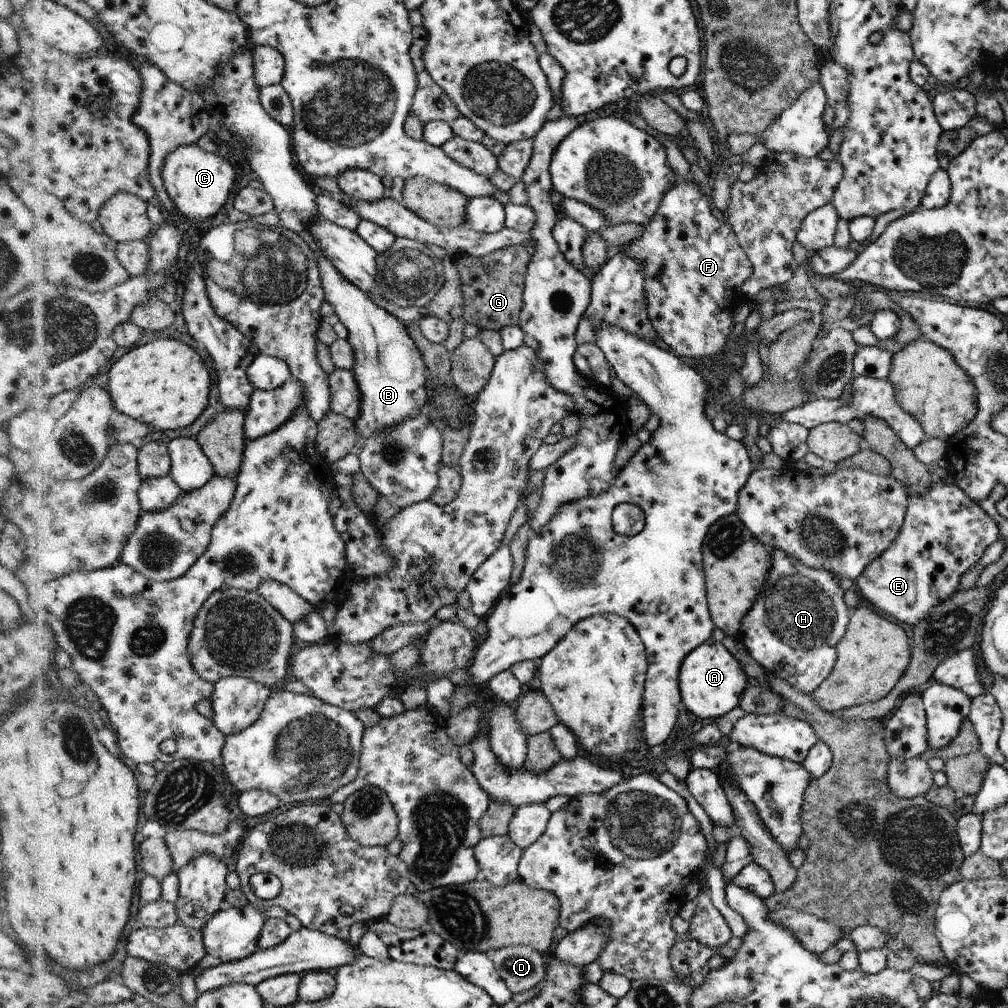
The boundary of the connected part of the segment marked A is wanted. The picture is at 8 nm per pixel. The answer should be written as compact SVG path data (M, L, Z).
M714 640L702 643L685 661L686 664L683 664L680 670L680 691L688 712L702 719L720 718L721 716L730 717L731 710L734 710L734 707L739 704L739 698L749 684L741 664L726 650L726 647L722 643Z

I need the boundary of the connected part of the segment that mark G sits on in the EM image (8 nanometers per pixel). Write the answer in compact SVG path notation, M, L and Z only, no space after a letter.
M512 245L505 249L496 250L484 257L458 257L455 261L460 274L461 291L465 300L463 319L468 324L475 324L479 329L502 330L505 326L518 325L520 310L525 292L525 275L528 274L528 264L531 262L524 245Z

